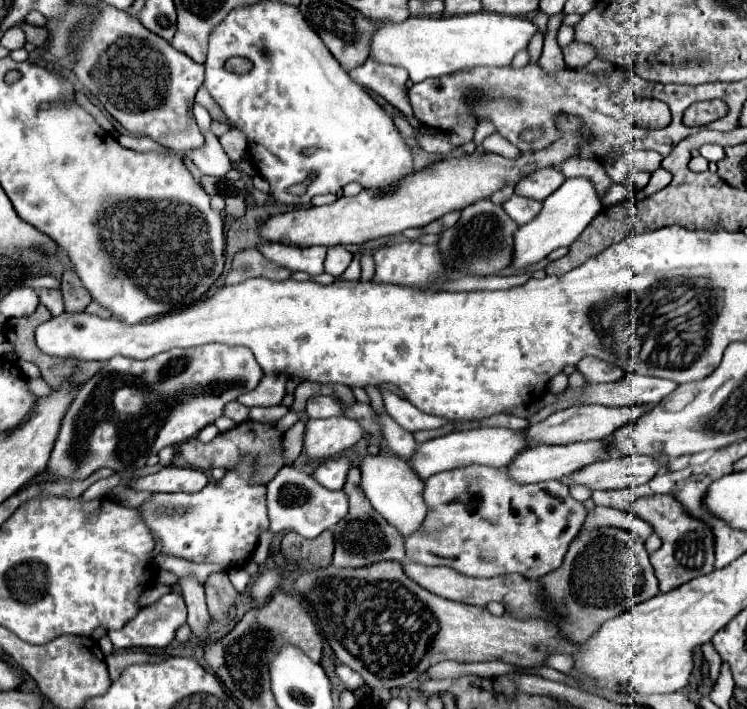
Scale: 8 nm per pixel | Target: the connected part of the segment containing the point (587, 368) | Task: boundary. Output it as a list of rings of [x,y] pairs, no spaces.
[[[586,356],[584,360],[580,360],[576,368],[582,372],[582,376],[588,382],[596,382],[596,384],[616,382],[616,380],[620,380],[624,376],[624,370],[620,366],[614,366],[614,364],[606,362],[606,360],[598,360],[594,356]]]

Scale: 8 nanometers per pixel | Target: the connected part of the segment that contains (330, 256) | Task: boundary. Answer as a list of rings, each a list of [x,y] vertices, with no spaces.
[[[328,248],[324,268],[326,268],[328,274],[340,276],[348,268],[350,260],[352,260],[352,254],[346,248]]]

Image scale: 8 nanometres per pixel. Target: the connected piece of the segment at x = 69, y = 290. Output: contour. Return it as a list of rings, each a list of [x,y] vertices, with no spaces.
[[[72,268],[64,270],[64,276],[62,276],[62,296],[64,296],[64,310],[68,310],[68,312],[80,312],[92,300],[90,292],[82,286],[78,274]]]

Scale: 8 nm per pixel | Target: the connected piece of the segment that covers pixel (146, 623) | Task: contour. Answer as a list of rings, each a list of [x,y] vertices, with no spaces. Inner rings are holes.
[[[170,592],[162,596],[158,602],[142,608],[122,630],[110,630],[108,638],[112,640],[116,650],[124,648],[164,648],[174,640],[176,630],[186,622],[186,604],[180,594]]]

